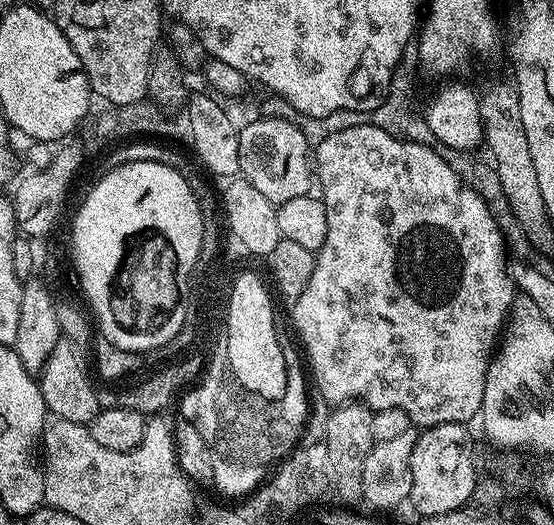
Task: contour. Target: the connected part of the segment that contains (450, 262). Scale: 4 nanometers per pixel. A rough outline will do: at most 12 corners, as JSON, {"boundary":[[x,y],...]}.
{"boundary":[[316,144],[291,327],[330,405],[480,416],[515,284],[485,198]]}

